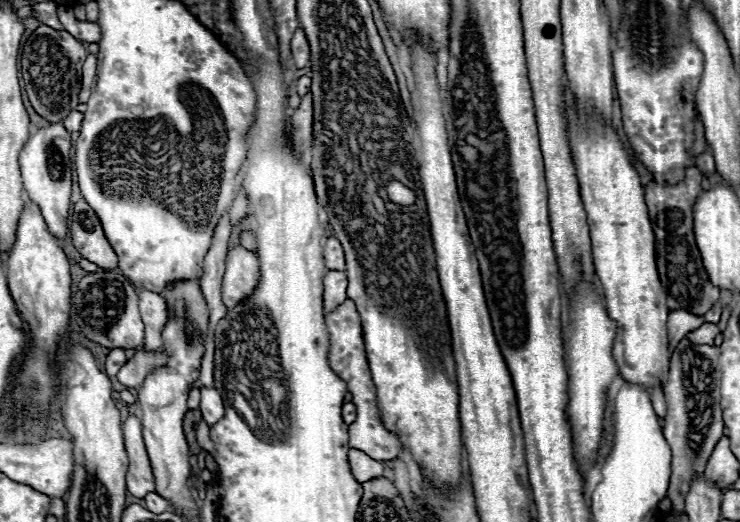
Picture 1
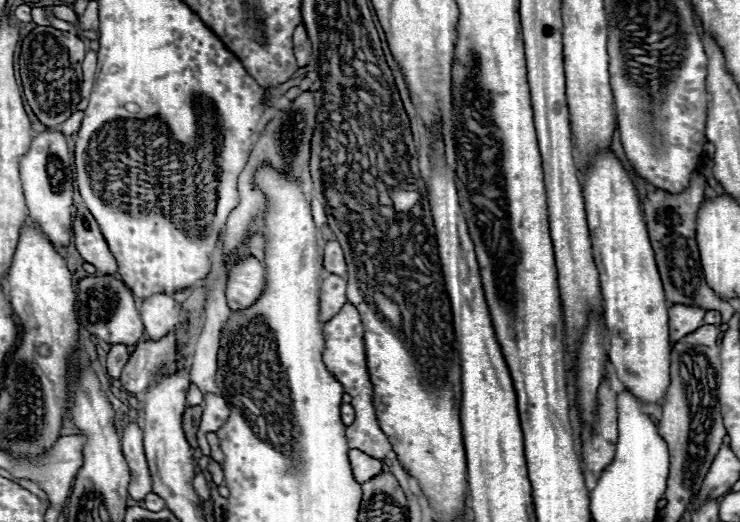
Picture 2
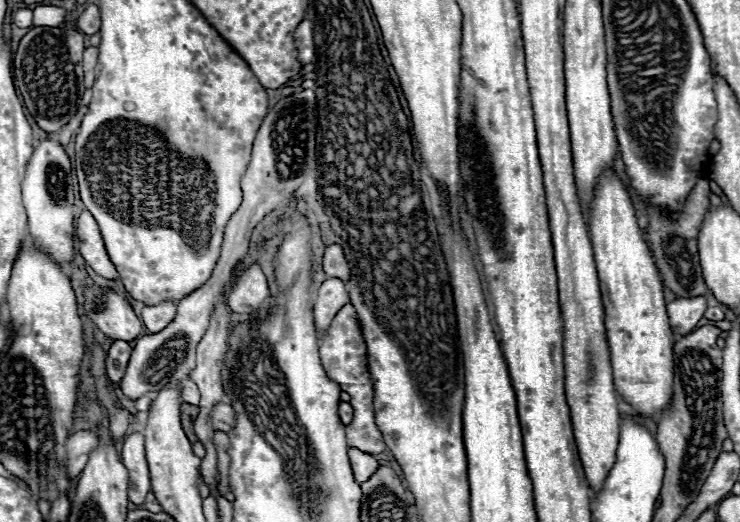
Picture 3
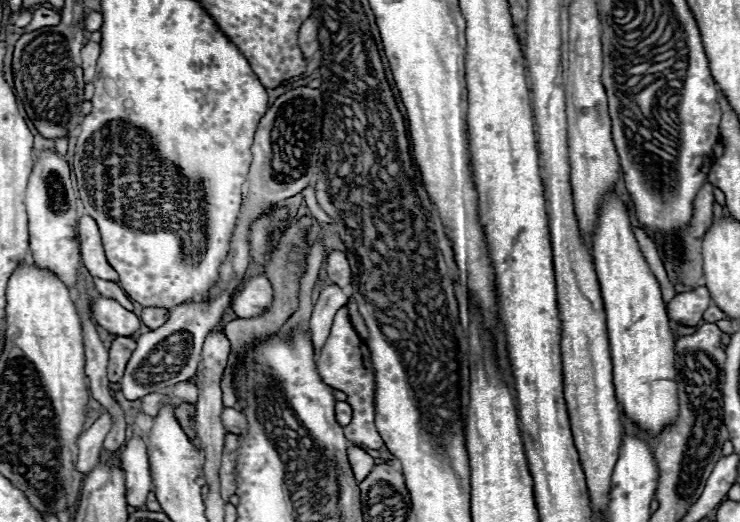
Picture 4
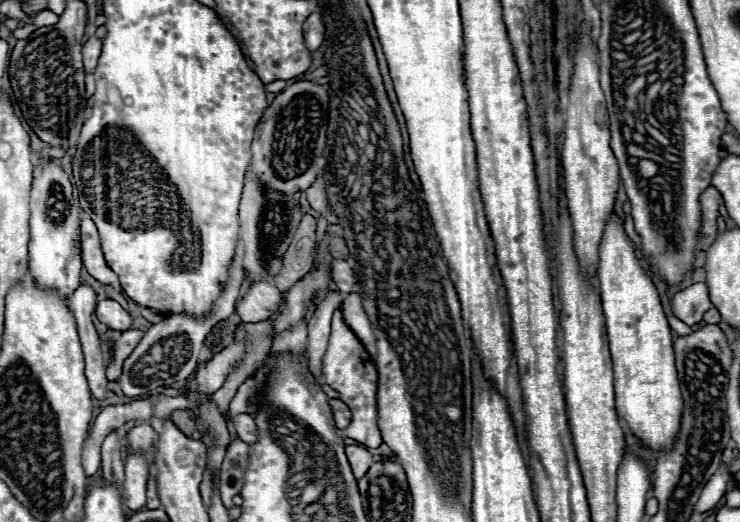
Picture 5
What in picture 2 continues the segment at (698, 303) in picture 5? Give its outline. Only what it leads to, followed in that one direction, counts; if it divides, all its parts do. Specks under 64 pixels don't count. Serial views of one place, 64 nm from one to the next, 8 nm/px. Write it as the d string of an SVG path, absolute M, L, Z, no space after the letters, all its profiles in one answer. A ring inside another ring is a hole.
M672 306L670 308L670 342L678 342L684 334L700 328L704 322L704 310L694 306Z

